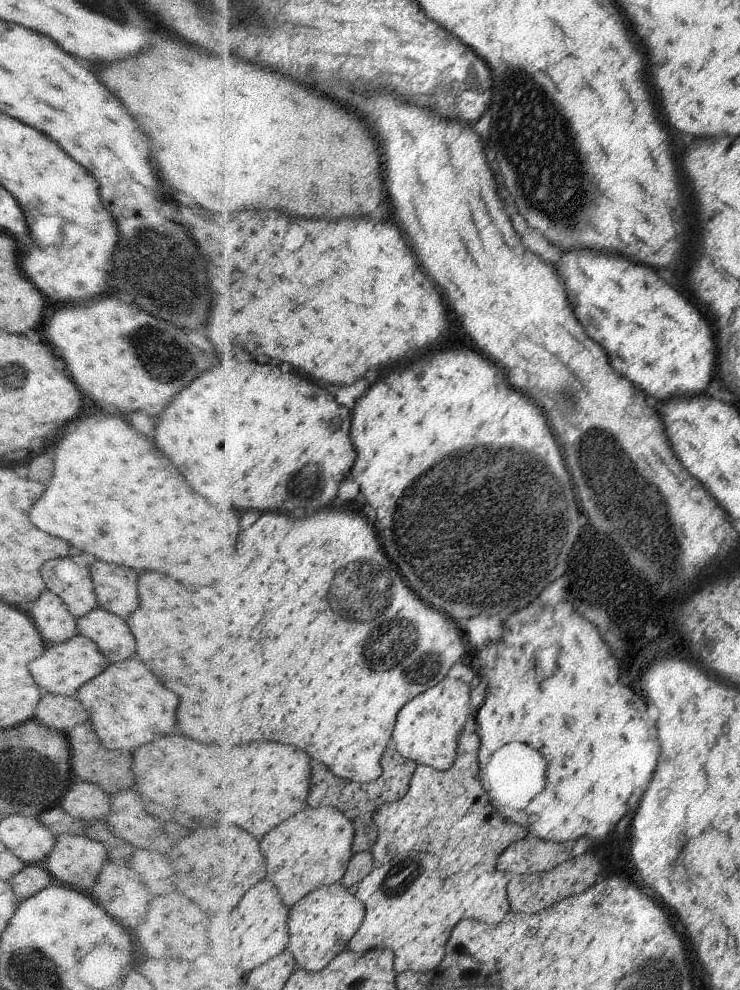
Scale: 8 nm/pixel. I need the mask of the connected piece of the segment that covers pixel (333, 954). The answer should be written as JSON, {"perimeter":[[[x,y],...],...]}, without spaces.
{"perimeter":[[[343,882],[320,887],[292,907],[290,920],[291,944],[288,950],[292,951],[296,956],[300,968],[310,972],[320,972],[330,966],[340,954],[349,948],[352,939],[360,932],[360,928],[364,926],[367,914],[367,906],[363,899],[359,897],[355,889],[350,889]]]}

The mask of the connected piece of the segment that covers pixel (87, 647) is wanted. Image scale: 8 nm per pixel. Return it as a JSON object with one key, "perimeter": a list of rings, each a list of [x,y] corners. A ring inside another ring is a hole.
{"perimeter":[[[75,634],[72,638],[57,645],[47,645],[42,656],[34,659],[28,664],[28,670],[38,683],[40,688],[46,688],[48,693],[55,695],[75,696],[77,690],[98,674],[102,674],[110,661],[97,647],[97,644],[90,638]]]}

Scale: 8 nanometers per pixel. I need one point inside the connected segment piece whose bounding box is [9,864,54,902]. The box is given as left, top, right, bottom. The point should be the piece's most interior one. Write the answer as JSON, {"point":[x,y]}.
{"point":[34,878]}

